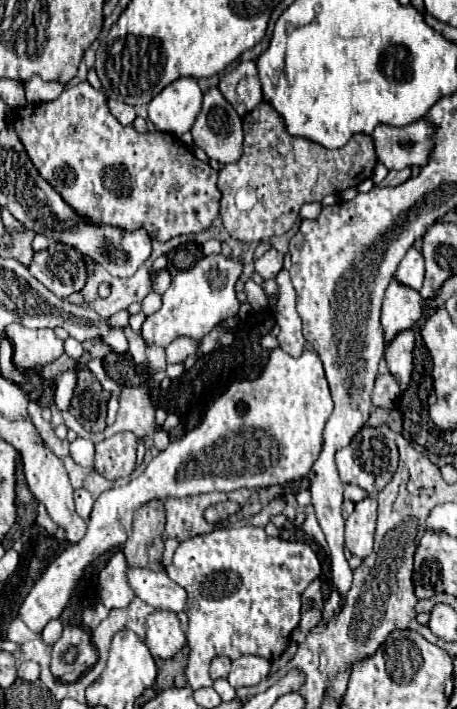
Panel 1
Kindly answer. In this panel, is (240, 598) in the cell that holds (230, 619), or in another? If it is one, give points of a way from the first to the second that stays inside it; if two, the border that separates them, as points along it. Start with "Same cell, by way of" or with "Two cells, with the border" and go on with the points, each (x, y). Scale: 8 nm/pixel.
Same cell, by way of (229, 618)

